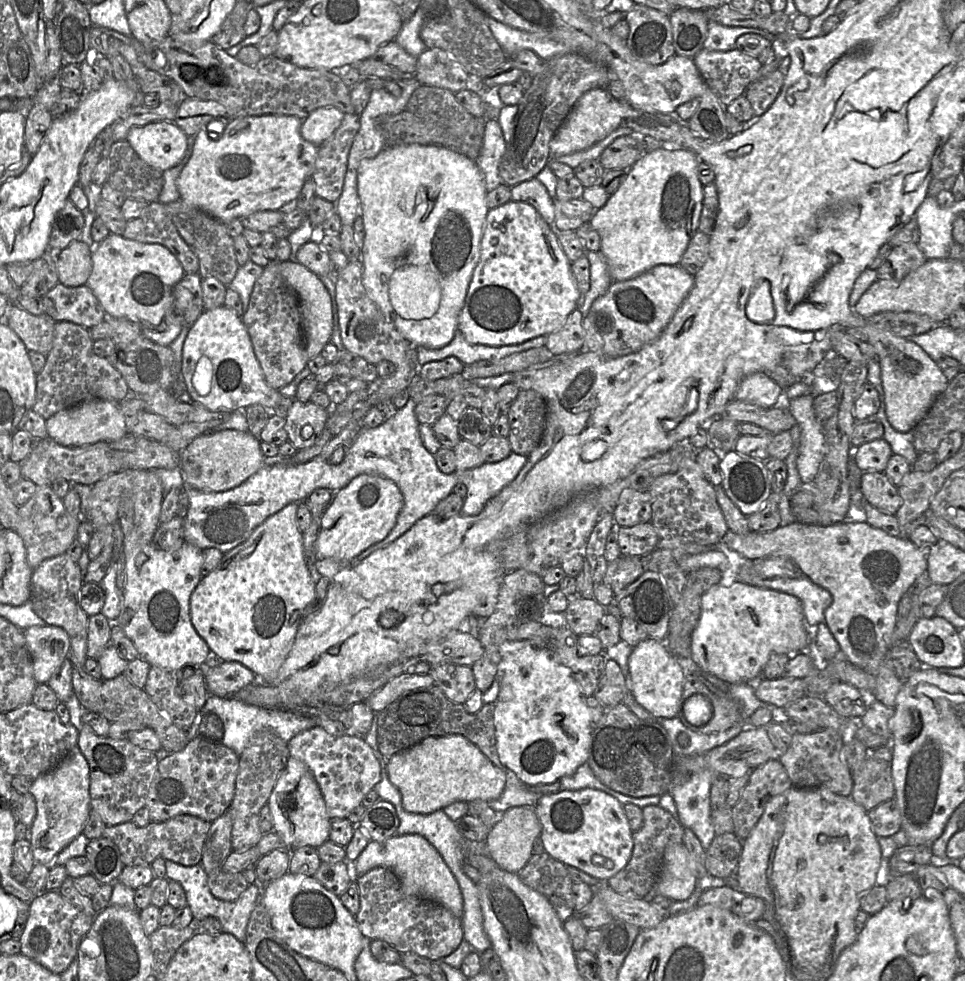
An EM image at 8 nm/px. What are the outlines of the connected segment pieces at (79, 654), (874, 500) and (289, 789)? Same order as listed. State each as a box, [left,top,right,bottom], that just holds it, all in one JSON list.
[[30,553,89,668],[860,472,903,515],[267,756,332,851]]

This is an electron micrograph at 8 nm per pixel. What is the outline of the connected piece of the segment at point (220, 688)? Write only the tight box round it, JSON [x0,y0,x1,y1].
[205,661,257,696]

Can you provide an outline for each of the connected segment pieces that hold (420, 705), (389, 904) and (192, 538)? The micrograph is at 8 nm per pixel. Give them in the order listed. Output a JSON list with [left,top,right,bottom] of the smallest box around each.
[[377,684,506,769],[355,867,464,961],[142,399,528,563]]

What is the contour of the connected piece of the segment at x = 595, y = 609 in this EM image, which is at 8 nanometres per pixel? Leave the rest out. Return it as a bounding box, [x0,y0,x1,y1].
[563,597,607,635]

